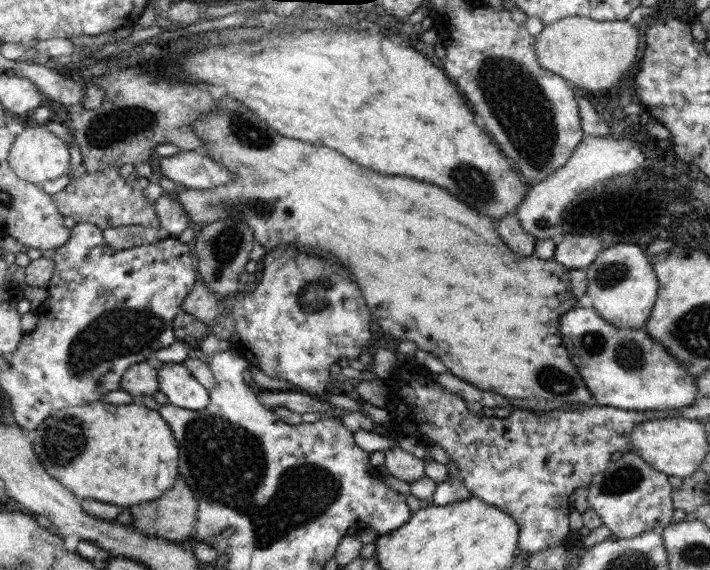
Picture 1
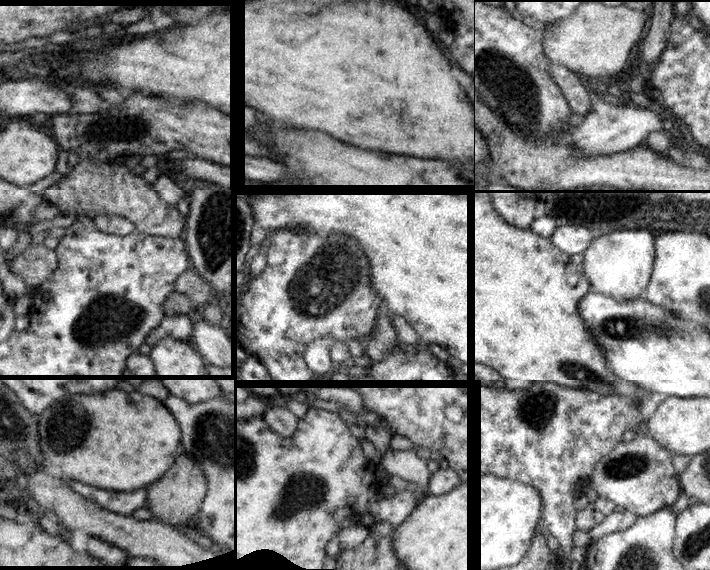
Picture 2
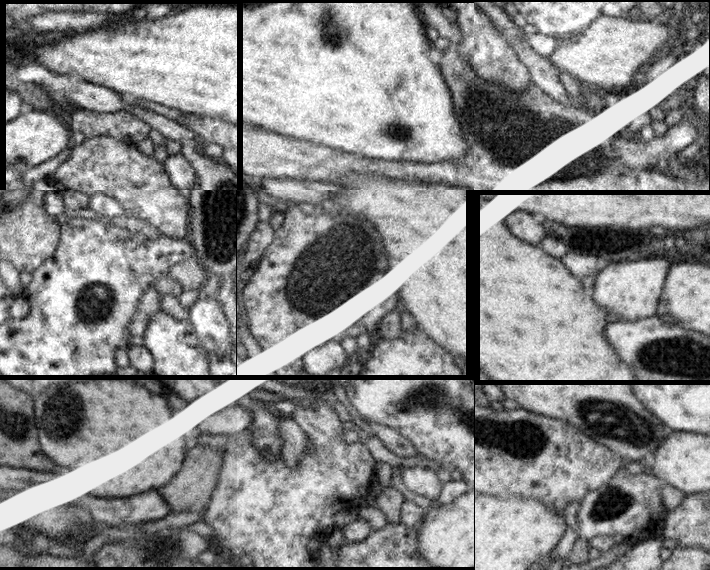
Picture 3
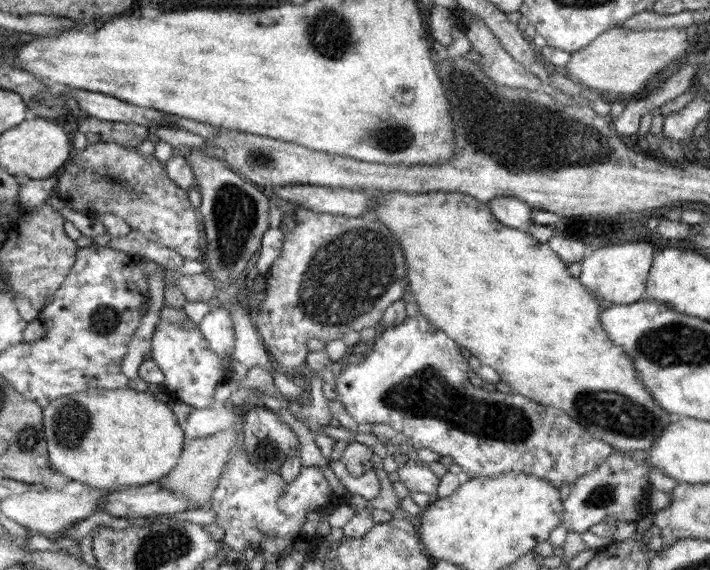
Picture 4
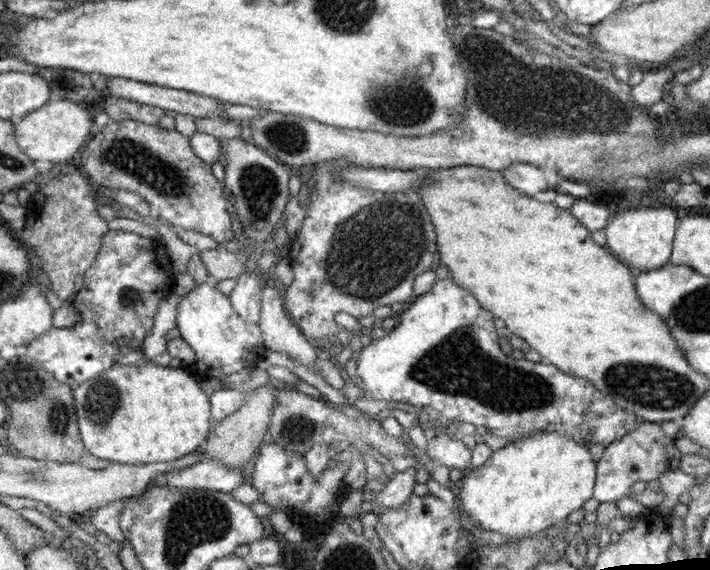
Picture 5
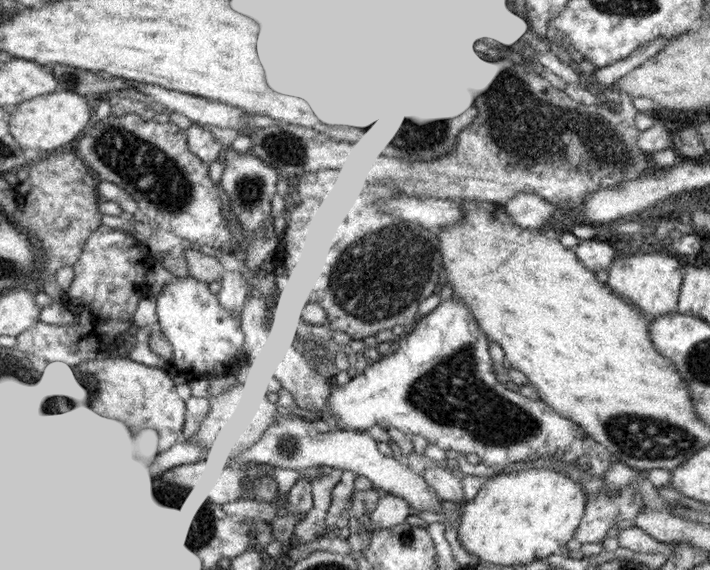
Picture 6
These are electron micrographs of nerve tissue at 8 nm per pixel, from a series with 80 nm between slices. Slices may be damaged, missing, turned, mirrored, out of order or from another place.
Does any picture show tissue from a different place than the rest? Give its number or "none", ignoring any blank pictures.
none

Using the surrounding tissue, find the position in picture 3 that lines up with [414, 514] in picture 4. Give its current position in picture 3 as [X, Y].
[419, 518]

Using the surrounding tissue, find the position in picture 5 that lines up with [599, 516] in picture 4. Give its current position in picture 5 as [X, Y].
[630, 484]

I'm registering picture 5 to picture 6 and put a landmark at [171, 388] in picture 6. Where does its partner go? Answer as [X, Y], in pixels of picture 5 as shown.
[194, 386]

